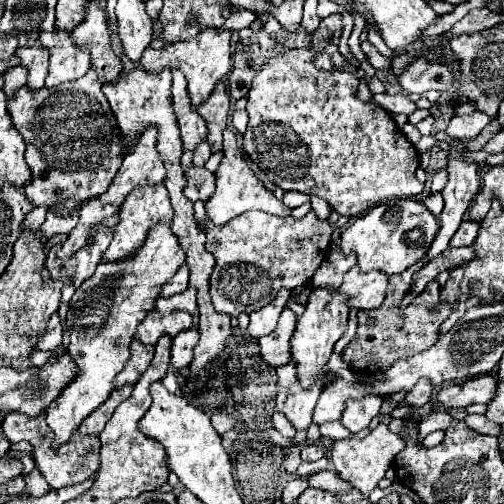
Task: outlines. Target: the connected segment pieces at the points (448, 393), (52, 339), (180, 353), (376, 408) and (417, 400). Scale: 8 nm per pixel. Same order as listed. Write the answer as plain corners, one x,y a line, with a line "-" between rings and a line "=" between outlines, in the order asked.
478,376
462,384
452,384
436,394
436,406
450,410
450,408
466,408
476,402
488,404
494,396
494,388
496,378
492,376
=
52,314
46,330
38,334
38,350
56,350
58,346
62,346
62,326
58,314
=
184,330
172,340
172,366
176,370
186,368
194,360
194,346
198,342
198,330
=
366,396
358,402
348,402
346,410
342,414
342,424
350,430
350,432
360,432
364,430
374,416
378,416
382,406
382,398
380,396
=
421,378
420,381
412,388
410,394
406,394
406,402
410,406
424,406
432,396
432,384
428,378

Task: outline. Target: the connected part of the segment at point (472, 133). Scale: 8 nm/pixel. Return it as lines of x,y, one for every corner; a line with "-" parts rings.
472,112
464,116
453,116
445,133
454,138
475,138
488,122
490,122
490,116
482,114
482,112

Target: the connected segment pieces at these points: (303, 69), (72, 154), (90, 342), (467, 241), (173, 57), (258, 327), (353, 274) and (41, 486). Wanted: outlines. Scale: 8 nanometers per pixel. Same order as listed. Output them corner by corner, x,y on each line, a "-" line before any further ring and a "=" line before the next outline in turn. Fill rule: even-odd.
288,50
264,64
248,92
246,112
250,116
244,132
246,154
282,190
298,190
322,196
334,212
356,216
376,204
420,196
424,184
416,180
418,152
398,130
392,116
374,102
358,98
358,76
346,70
326,72
314,66
314,50
=
94,68
82,78
54,88
26,90
24,84
8,100
8,112
26,142
26,162
32,178
26,182
24,192
36,206
48,206
66,216
84,198
108,190
122,164
126,146
122,146
118,122
114,122
-
58,202
62,202
62,206
56,206
=
158,222
152,226
136,254
130,254
124,258
124,262
100,262
94,276
76,288
74,296
68,302
66,324
70,328
68,354
78,366
78,374
48,406
46,422
56,434
54,448
68,442
80,422
110,396
114,388
114,376
130,360
130,342
134,340
138,322
142,322
150,306
154,306
154,298
160,296
162,286
184,264
184,258
186,256
182,254
182,248
178,246
176,234
170,230
170,224
=
464,220
464,222
460,224
460,228
456,230
456,234
452,236
450,246
470,246
470,244
476,240
478,230
480,230
480,222
=
200,28
200,32
194,38
172,42
162,48
150,48
144,50
140,66
150,72
160,72
162,68
180,68
188,80
188,94
192,98
192,104
198,106
206,100
206,96
214,90
216,82
222,80
230,70
230,38
232,30
218,30
218,28
=
280,290
280,292
278,292
278,298
274,298
274,300
272,300
270,304
266,304
264,308
252,312
252,314
250,314
250,326
248,326
250,336
260,338
260,336
270,334
270,332
276,328
278,316
280,316
282,308
286,306
288,298
290,298
290,292
288,292
288,290
=
356,264
346,272
340,290
350,296
348,304
352,308
378,308
384,300
386,284
388,284
386,274
376,270
362,272
360,266
=
34,470
32,474
28,474
24,480
26,480
26,488
24,488
23,492
26,492
26,494
30,494
33,497
40,497
44,496
46,492
50,492
50,486
44,482
44,478
40,476
38,470

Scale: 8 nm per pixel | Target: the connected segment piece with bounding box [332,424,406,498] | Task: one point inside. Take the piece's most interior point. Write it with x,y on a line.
362,461

